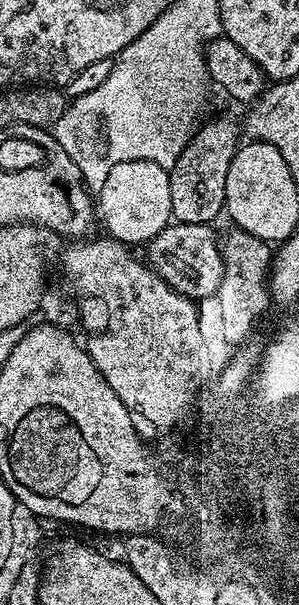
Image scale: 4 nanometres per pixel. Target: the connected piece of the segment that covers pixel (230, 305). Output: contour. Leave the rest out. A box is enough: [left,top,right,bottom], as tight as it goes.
[214,228,273,344]

